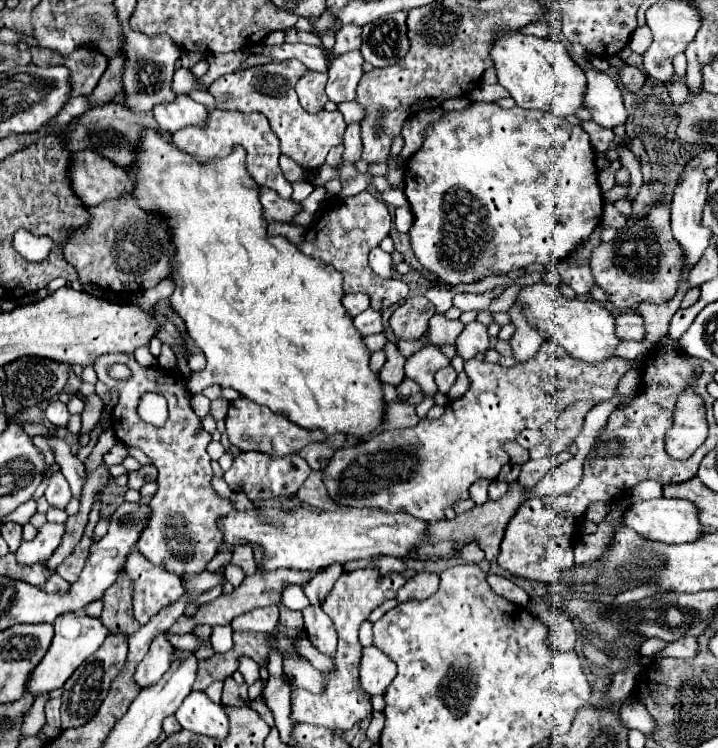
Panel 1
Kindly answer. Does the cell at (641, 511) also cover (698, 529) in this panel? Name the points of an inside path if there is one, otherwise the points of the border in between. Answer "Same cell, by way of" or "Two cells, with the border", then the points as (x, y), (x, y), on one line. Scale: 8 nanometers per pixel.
Same cell, by way of (669, 520)

